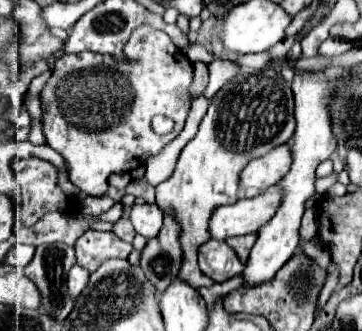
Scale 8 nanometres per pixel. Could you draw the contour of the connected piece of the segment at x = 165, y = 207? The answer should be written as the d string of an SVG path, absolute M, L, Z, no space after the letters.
M274 68L258 74L234 76L216 92L198 134L184 146L172 176L156 186L156 204L182 228L180 280L188 282L192 288L214 284L214 280L208 278L196 262L198 248L210 240L208 222L212 212L222 204L232 204L238 200L242 168L250 160L264 156L268 150L272 150L272 146L286 144L292 138L294 128L294 96L290 84L278 72L274 72Z

